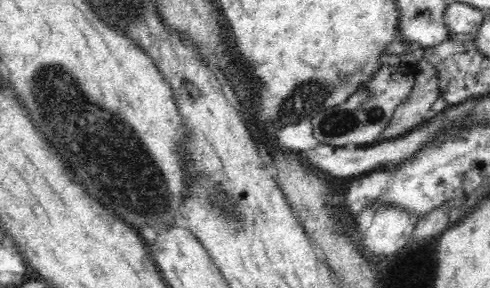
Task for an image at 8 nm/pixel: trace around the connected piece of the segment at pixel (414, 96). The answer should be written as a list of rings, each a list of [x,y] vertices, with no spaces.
[[[424,59],[417,63],[415,86],[410,95],[402,104],[396,107],[390,122],[386,124],[381,138],[396,139],[403,137],[406,132],[412,132],[415,128],[428,121],[427,112],[430,106],[441,97],[437,73]]]

